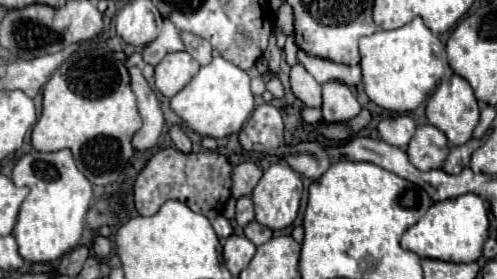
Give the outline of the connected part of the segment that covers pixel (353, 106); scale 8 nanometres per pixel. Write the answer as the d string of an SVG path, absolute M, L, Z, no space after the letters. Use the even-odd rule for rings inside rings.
M328 80L322 84L322 116L324 122L346 122L358 116L360 104L348 84Z

